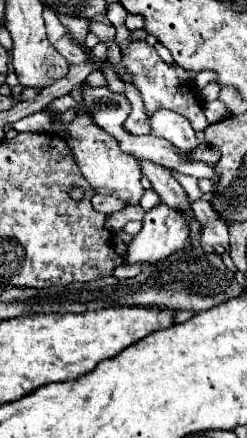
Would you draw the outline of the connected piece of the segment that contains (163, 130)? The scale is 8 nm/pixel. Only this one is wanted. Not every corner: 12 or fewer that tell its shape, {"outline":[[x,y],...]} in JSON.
{"outline":[[161,108],[149,116],[153,136],[183,152],[197,146],[189,120]]}

